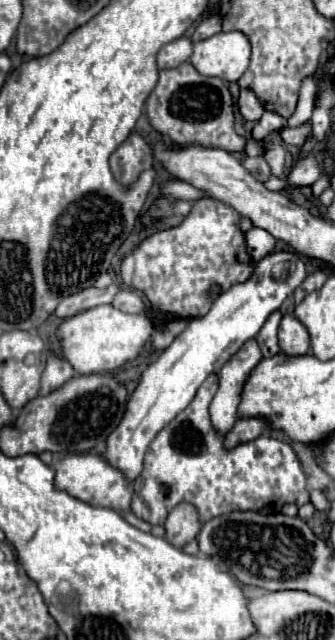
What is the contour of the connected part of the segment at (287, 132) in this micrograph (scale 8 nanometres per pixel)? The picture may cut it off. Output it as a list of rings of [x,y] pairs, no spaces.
[[[310,122],[304,124],[304,126],[298,126],[298,128],[288,128],[288,126],[284,126],[284,128],[278,130],[278,136],[280,136],[286,144],[290,144],[290,146],[300,146],[300,144],[304,144],[304,142],[308,140],[308,136],[310,136]]]

